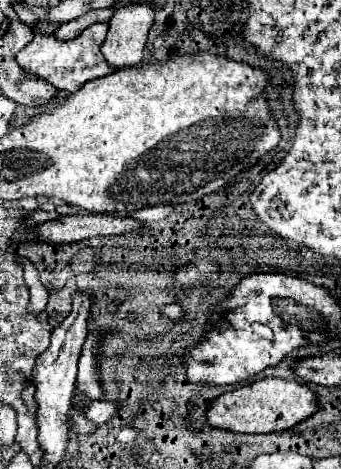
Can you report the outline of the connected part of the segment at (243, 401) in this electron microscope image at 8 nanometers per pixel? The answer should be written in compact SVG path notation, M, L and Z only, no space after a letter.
M266 377L262 381L244 385L236 391L224 393L216 401L212 401L208 409L208 421L214 427L234 431L234 433L274 433L274 431L286 431L296 427L300 421L306 421L310 415L318 411L318 399L316 393L302 385L300 381L292 379L276 379Z

